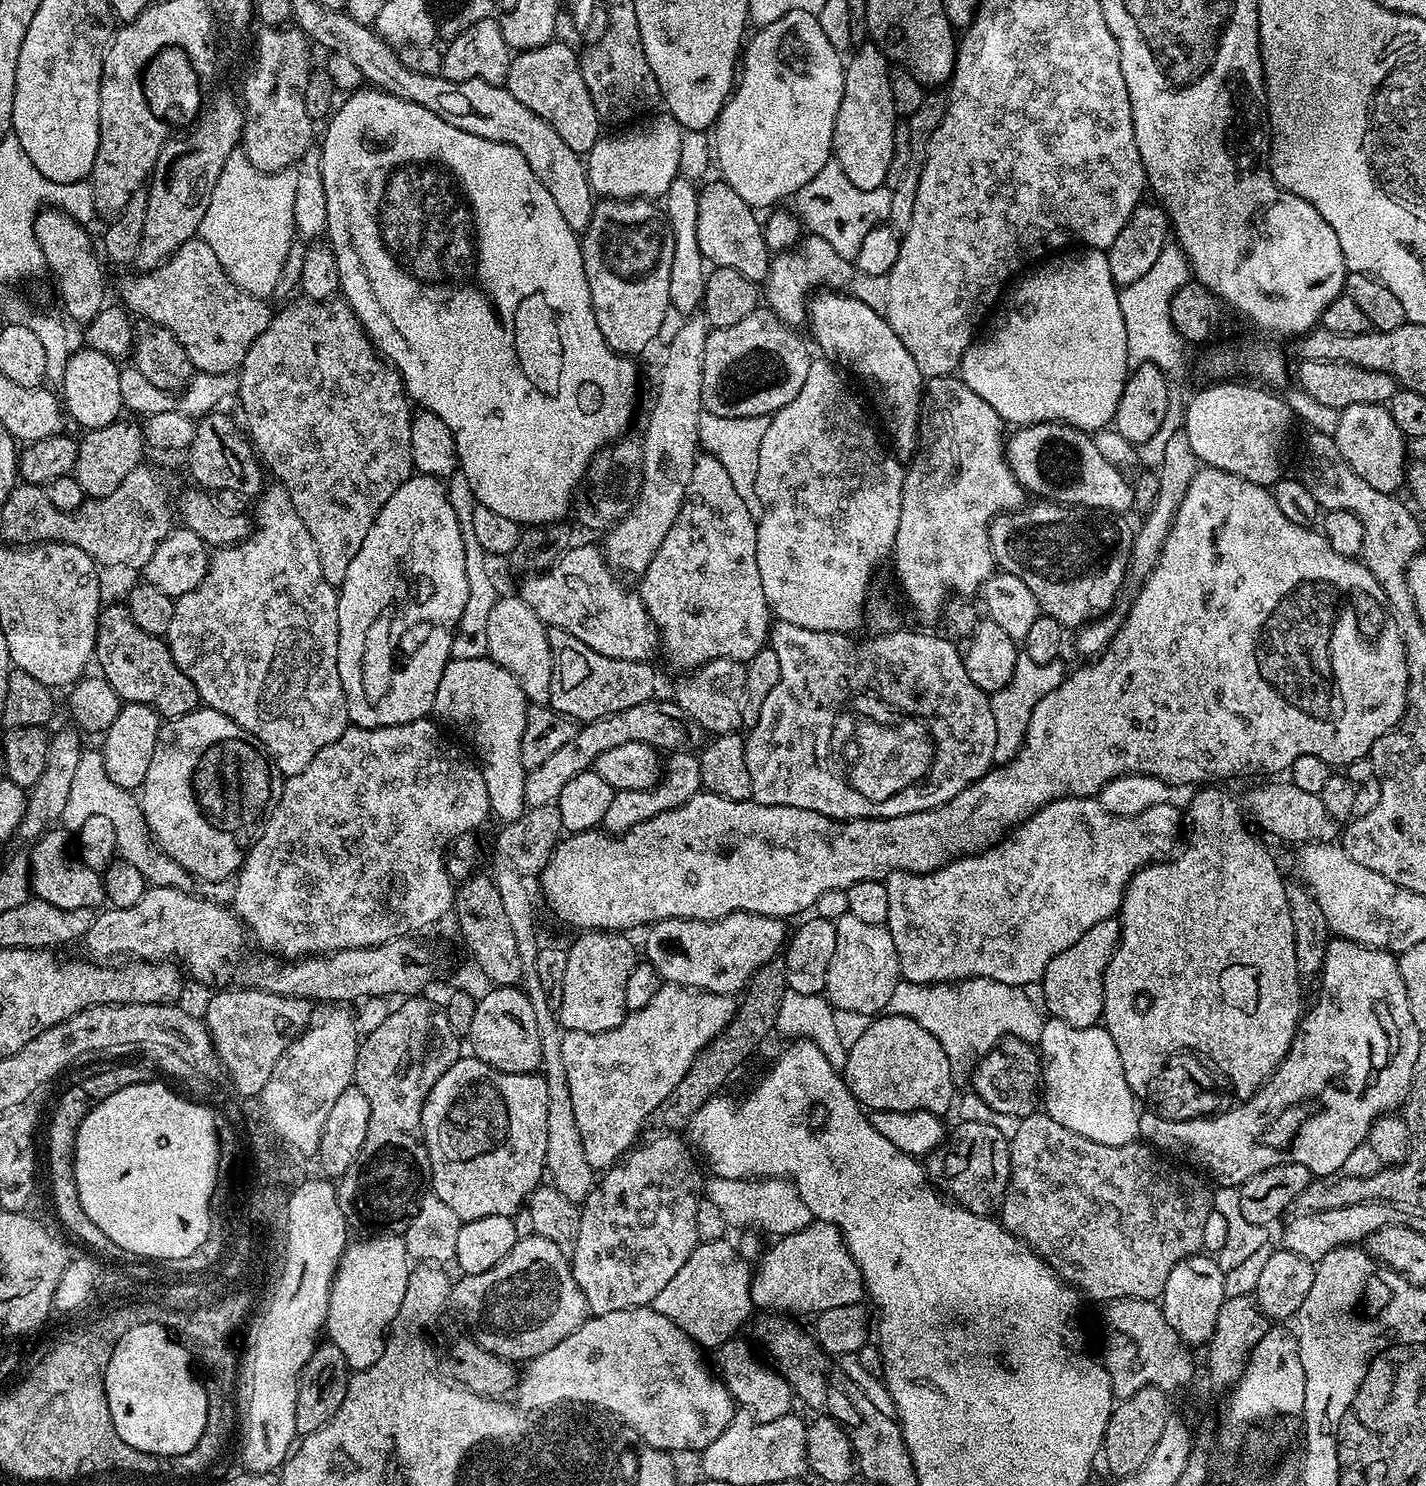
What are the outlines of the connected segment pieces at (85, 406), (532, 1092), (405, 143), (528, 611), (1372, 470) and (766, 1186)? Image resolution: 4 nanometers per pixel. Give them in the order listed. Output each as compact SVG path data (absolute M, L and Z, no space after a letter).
M80 346L71 353L66 362L62 381L62 404L67 415L81 424L81 429L105 428L121 419L124 403L122 390L118 390L120 368L117 361L87 346Z
M472 1054L455 1060L450 1070L434 1082L422 1110L431 1191L458 1214L461 1222L487 1216L515 1217L546 1176L546 1118L547 1084L542 1075L499 1072Z
M359 90L352 92L345 99L348 101L344 105L341 103L331 113L330 119L327 121L327 124L329 123L328 129L324 132L324 144L322 143L322 151L320 153L320 169L322 170L324 189L326 190L326 214L328 215L326 240L338 262L340 292L343 299L347 300L349 306L354 310L354 314L360 320L360 324L365 332L368 333L368 338L372 341L376 351L400 373L401 378L404 380L404 391L408 393L409 397L415 403L417 400L420 403L419 407L421 409L438 414L438 418L442 418L442 422L446 422L446 426L450 426L450 430L454 434L454 442L456 443L456 458L459 471L461 473L464 471L464 476L468 479L468 484L472 487L473 494L480 499L477 501L483 507L494 510L497 514L502 514L505 518L510 518L521 526L554 524L563 521L565 519L564 515L567 512L569 515L570 509L573 507L578 485L583 481L584 472L588 468L588 463L592 461L592 457L609 442L615 442L627 433L624 431L628 428L628 419L632 416L632 403L636 400L635 366L628 361L631 359L627 355L613 352L612 347L605 342L602 330L598 330L598 322L594 318L590 286L586 282L586 270L582 262L582 250L580 249L577 233L572 232L570 226L566 226L566 218L562 218L558 206L554 206L554 198L550 198L550 190L546 190L546 186L542 186L542 182L538 182L538 178L534 178L534 170L530 170L530 166L526 166L526 158L522 158L522 154L518 154L518 150L514 150L514 146L506 146L493 140L478 138L474 134L466 134L466 130L458 130L454 126L450 126L450 122L442 122L442 118L438 114L430 114L430 110L426 110L417 104L406 102L402 98L389 96L387 92L379 90L367 91Z
M512 594L497 599L494 610L490 610L490 619L486 625L488 656L492 663L504 668L516 679L524 691L525 700L534 704L548 704L554 687L554 669L552 651L548 641L548 628L539 620L538 615L519 595Z
M1359 404L1358 406L1350 406L1343 409L1337 416L1340 417L1336 420L1334 439L1338 450L1342 454L1342 458L1346 458L1350 470L1354 474L1358 474L1358 478L1362 478L1362 482L1366 482L1374 490L1389 494L1399 493L1399 488L1403 489L1406 484L1406 461L1404 462L1404 444L1406 445L1406 438L1402 434L1402 430L1398 430L1398 425L1394 422L1391 414L1389 414L1387 407L1382 404Z
M718 1175L711 1177L712 1181L706 1184L706 1199L715 1202L718 1210L722 1210L726 1217L729 1229L747 1229L747 1224L757 1224L768 1232L773 1232L773 1237L789 1236L802 1230L807 1224L813 1223L814 1217L810 1206L802 1202L802 1194L796 1189L795 1184L788 1178L722 1178Z

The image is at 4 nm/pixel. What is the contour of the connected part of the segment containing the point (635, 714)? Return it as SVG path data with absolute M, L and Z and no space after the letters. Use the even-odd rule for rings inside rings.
M653 698L632 706L630 710L622 710L618 714L603 716L597 720L587 721L583 726L577 727L574 738L566 742L542 766L531 769L524 778L524 803L528 808L555 804L562 794L566 782L574 778L574 774L589 771L606 750L614 750L625 742L642 742L651 748L663 750L665 753L691 752L703 749L706 743L704 728L682 710L671 699L660 700ZM665 748L665 749L664 749Z

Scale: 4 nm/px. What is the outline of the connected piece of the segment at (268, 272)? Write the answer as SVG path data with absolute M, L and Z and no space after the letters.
M240 150L232 152L230 158L226 158L226 166L214 186L210 206L206 210L206 220L200 224L199 239L205 240L210 250L218 254L218 262L222 262L230 279L252 296L268 298L280 284L280 275L284 272L284 263L288 260L288 251L292 248L292 236L294 237L295 189L295 171L269 172L265 175Z

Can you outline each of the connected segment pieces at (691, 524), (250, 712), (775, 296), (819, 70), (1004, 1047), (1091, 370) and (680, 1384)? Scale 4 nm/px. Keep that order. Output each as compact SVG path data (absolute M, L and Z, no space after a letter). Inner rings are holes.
M707 454L697 455L696 465L692 471L692 481L688 483L688 488L684 491L684 504L680 508L678 518L674 522L674 526L670 526L670 530L666 534L662 546L658 546L658 550L654 554L650 566L642 574L641 580L644 581L638 585L640 598L643 600L646 610L650 614L653 624L656 626L658 644L662 649L662 656L664 652L665 658L674 667L688 668L684 670L695 670L711 660L739 660L746 662L750 658L754 658L754 654L758 654L758 650L762 650L769 643L768 616L770 617L770 609L766 594L762 590L762 578L758 574L756 525L757 521L750 514L750 510L746 510L746 502L742 502L738 490L734 490L734 482L730 482L730 474L726 474L726 469L723 468L722 462L718 462L714 457Z
M272 482L255 497L252 535L241 544L215 549L204 581L190 594L175 597L174 619L166 637L174 662L194 682L207 707L229 716L263 744L285 778L306 770L322 746L330 746L350 727L338 674L337 595L337 589L322 578L310 530L302 526L290 494L283 484Z
M811 234L805 235L793 252L779 253L770 263L768 276L764 281L763 297L766 296L765 305L769 311L775 313L779 320L791 328L798 328L808 318L809 296L818 289L842 290L853 281L854 266L824 238ZM822 286L821 288L818 288Z
M794 10L790 14L786 14L782 18L778 18L774 22L770 22L769 24L763 25L759 29L760 32L757 34L756 37L753 38L752 40L752 45L751 40L750 43L743 49L742 52L742 67L739 69L738 72L738 83L735 85L734 88L734 94L729 96L727 102L724 104L724 108L720 112L720 118L718 123L715 125L714 128L714 133L716 132L716 136L714 134L714 152L715 155L718 157L720 155L720 168L724 173L722 173L722 179L724 183L728 184L732 188L736 189L737 194L739 194L742 199L744 199L747 204L751 204L753 209L756 210L761 210L760 208L768 208L771 209L773 206L771 204L776 204L779 202L779 200L784 200L793 195L793 192L795 189L801 188L802 186L806 186L806 182L810 182L810 178L814 178L814 174L818 174L818 170L822 170L822 166L824 163L826 163L829 158L833 155L833 150L832 150L832 131L834 130L834 126L836 125L836 115L838 114L838 106L842 102L842 90L844 89L844 66L845 66L845 61L842 59L841 53L838 53L834 50L834 46L830 46L830 41L827 40L826 34L822 34L822 26L818 22L818 18L816 17L815 14L810 13L810 12L803 12L802 10Z
M1015 1038L1001 1040L992 1051L979 1057L978 1067L972 1074L971 1091L975 1092L978 1098L982 1098L986 1106L998 1110L998 1114L1023 1118L1037 1111L1038 1093L1042 1088L1042 1061L1039 1051L1029 1041Z
M1100 250L1085 253L1081 260L1053 259L1048 262L1053 264L1045 263L1041 272L1025 275L1021 284L1007 293L1008 305L1000 325L985 340L980 338L971 344L960 359L958 372L966 386L978 398L990 402L1009 425L1063 422L1081 430L1103 430L1113 423L1124 381L1130 375L1130 341L1126 338L1118 285L1112 280L1107 255Z
M650 1306L643 1308L627 1308L626 1310L614 1310L614 1314L602 1314L601 1316L592 1316L584 1321L584 1325L578 1330L574 1330L574 1334L570 1334L562 1342L558 1342L558 1346L554 1346L550 1350L546 1350L541 1356L534 1357L533 1360L527 1361L532 1365L531 1370L524 1368L526 1378L524 1380L524 1388L520 1388L520 1392L524 1392L524 1404L548 1404L548 1400L560 1400L561 1398L578 1398L579 1400L600 1400L600 1404L605 1404L607 1408L616 1408L616 1412L620 1412L627 1417L627 1421L633 1431L642 1435L646 1442L650 1442L653 1448L660 1449L661 1452L669 1454L677 1454L676 1452L696 1452L708 1448L710 1442L714 1442L714 1438L718 1438L718 1434L722 1434L722 1430L726 1430L726 1426L730 1426L733 1416L736 1415L738 1408L732 1399L732 1393L728 1391L723 1379L714 1377L708 1373L708 1368L704 1365L704 1360L700 1357L701 1349L696 1341L692 1340L681 1328L670 1318L666 1318L662 1314L658 1314Z

